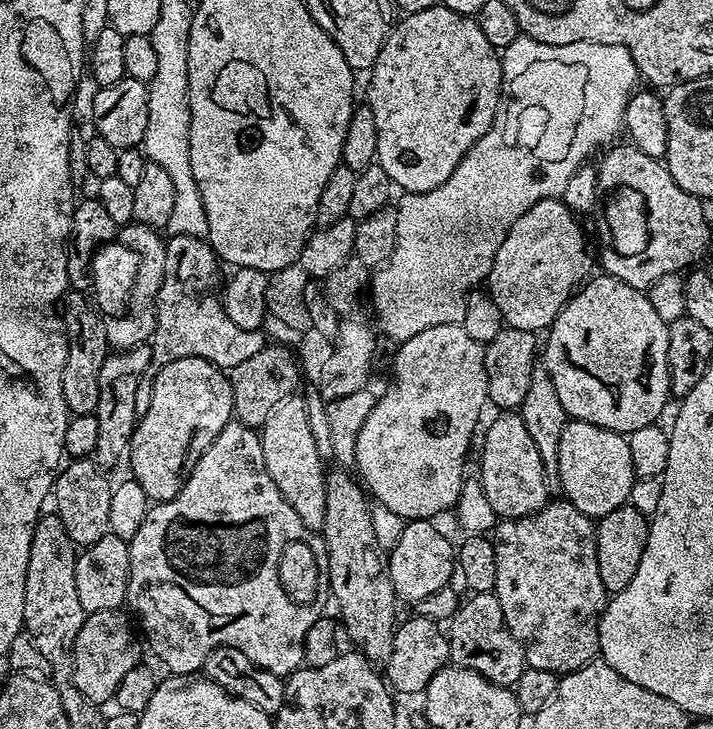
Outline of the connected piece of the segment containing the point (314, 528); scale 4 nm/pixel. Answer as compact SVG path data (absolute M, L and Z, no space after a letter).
M293 394L282 398L282 402L277 402L259 429L259 434L262 442L262 458L266 462L270 478L274 478L274 486L278 486L282 498L290 502L294 514L302 518L302 526L306 526L311 532L320 532L324 527L326 514L324 485L326 464L318 454L318 446L314 446L303 395Z

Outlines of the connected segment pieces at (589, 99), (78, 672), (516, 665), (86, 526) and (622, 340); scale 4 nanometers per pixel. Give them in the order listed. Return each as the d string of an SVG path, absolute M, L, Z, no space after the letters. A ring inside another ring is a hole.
M522 34L514 42L510 42L508 48L503 49L502 67L504 69L503 103L494 118L490 131L482 134L482 138L478 138L476 145L460 159L454 174L450 174L450 178L446 178L446 182L442 182L442 186L429 192L409 192L401 195L400 204L395 205L398 234L392 257L375 269L370 276L370 296L372 292L372 308L376 311L376 320L380 323L381 330L393 342L414 338L414 334L422 334L422 330L430 330L430 326L464 323L466 298L477 286L483 285L487 281L490 270L494 266L494 254L498 254L498 246L502 246L506 234L510 234L510 226L514 226L514 222L518 222L518 218L522 218L522 214L526 214L526 210L530 210L530 206L543 200L555 200L563 197L566 182L570 182L570 178L580 169L581 164L589 159L588 155L595 148L603 149L605 146L611 145L617 139L615 136L621 135L626 114L626 102L638 88L636 63L630 50L626 50L626 46L595 44L594 42L570 42L566 46L550 46Z
M120 610L87 613L72 647L72 681L82 694L86 694L89 702L97 706L104 706L107 700L109 703L116 695L118 682L122 682L122 677L141 663L140 652L136 649L137 633L134 628L132 633L129 617L124 617L124 614Z
M474 592L461 603L446 628L448 655L458 668L476 671L483 678L511 689L525 670L522 646L510 634L495 592Z
M74 458L68 463L61 467L53 480L52 496L54 500L56 498L56 515L67 536L78 548L85 548L109 533L110 494L113 487L103 469L97 467L93 459Z
M607 274L593 275L583 286L572 293L568 304L553 322L551 328L547 329L548 341L542 344L542 366L550 374L550 382L554 382L554 391L562 402L562 410L573 420L585 420L594 426L602 426L606 430L614 430L621 434L627 434L634 430L642 430L642 426L650 426L657 423L664 412L664 407L670 401L670 378L668 377L668 323L654 311L650 306L650 298L647 291L630 286L618 278Z

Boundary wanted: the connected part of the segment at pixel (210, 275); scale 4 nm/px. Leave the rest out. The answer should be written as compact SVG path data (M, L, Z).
M198 236L167 237L164 277L156 295L156 329L152 331L150 341L153 365L193 356L221 370L231 370L246 362L246 358L254 358L258 350L266 347L263 331L242 330L242 326L226 318L219 267L218 257L207 239Z

